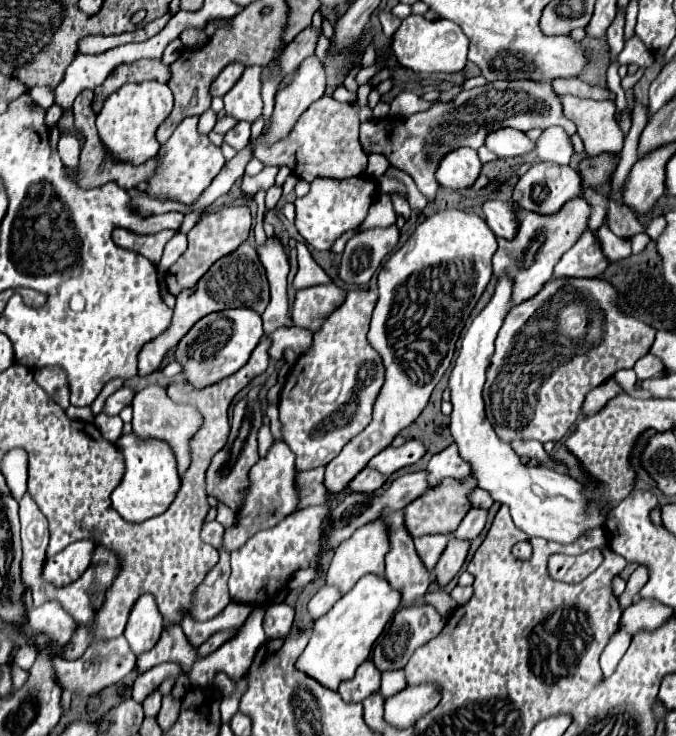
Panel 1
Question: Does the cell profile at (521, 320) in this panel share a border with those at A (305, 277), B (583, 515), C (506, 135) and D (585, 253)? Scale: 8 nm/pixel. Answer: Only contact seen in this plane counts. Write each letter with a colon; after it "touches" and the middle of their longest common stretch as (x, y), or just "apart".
A: apart
B: touches (485, 380)
C: apart
D: touches (574, 277)

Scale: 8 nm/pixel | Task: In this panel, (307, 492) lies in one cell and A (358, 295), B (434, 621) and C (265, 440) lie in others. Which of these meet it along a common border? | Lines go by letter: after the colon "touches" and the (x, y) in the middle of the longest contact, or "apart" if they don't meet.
A: touches (310, 469)
B: apart
C: apart

